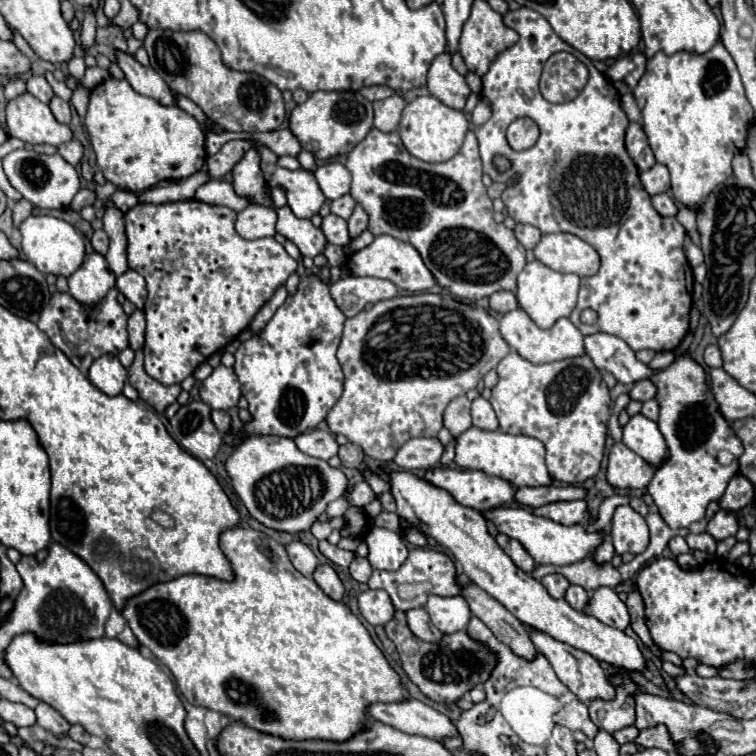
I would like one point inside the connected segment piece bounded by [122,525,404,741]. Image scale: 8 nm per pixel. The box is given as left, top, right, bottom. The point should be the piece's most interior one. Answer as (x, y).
(269, 648)

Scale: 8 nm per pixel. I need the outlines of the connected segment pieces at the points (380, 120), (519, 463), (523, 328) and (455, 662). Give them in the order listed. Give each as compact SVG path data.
M400 95L388 97L384 101L376 101L374 103L374 127L384 133L394 133L400 125L400 115L402 115L404 105L406 101Z
M470 427L460 437L456 437L456 463L462 469L478 469L486 475L500 477L514 487L548 487L552 485L552 477L546 469L546 449L544 445L526 435L508 435L502 431L482 431L476 427Z
M514 309L512 313L506 313L500 319L500 333L504 341L526 361L532 363L550 363L550 361L562 361L570 357L582 357L584 351L584 335L578 331L578 327L572 325L570 319L560 319L552 329L540 329L532 323L532 319L522 311Z
M396 611L394 617L384 625L388 639L394 641L402 669L406 671L408 679L432 701L436 703L454 703L462 693L470 691L474 685L484 683L490 677L492 665L496 665L496 657L484 649L484 645L472 641L466 631L444 635L442 643L424 643L420 641L406 623L406 613Z

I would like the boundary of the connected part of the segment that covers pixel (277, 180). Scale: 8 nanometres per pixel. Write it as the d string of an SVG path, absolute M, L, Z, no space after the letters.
M276 165L268 175L268 183L286 189L286 199L290 203L290 209L300 219L312 219L326 201L312 171L306 169L288 171Z

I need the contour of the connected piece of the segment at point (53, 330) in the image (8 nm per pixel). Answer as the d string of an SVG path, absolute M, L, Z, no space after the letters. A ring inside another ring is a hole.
M110 289L108 295L96 303L96 305L84 305L80 301L76 301L70 293L54 293L48 301L48 305L44 307L44 311L40 313L40 321L38 321L38 329L44 331L50 339L50 343L60 349L70 361L72 365L76 365L84 375L88 373L90 365L106 355L118 355L122 349L128 347L128 331L126 331L126 321L128 315L122 311L120 303L116 301L118 291Z

